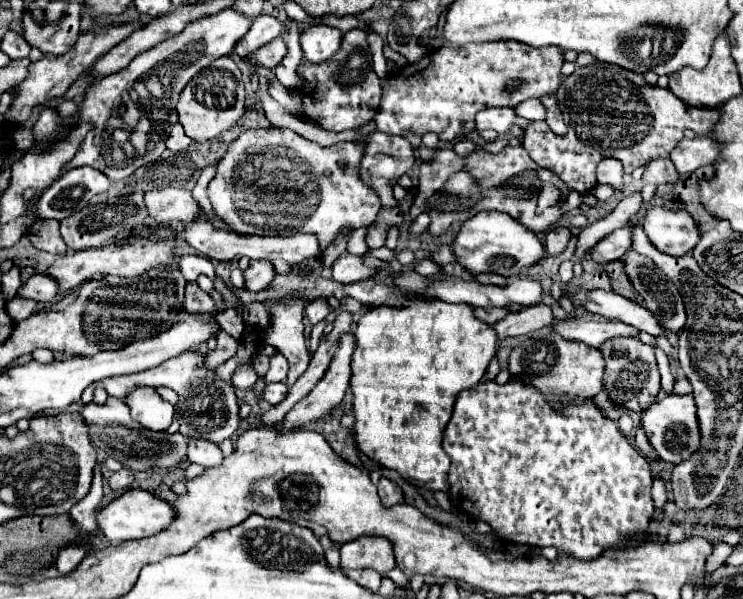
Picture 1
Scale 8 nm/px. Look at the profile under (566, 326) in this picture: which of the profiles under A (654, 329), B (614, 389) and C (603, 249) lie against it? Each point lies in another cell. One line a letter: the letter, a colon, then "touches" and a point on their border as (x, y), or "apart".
A: touches (613, 319)
B: touches (617, 336)
C: apart

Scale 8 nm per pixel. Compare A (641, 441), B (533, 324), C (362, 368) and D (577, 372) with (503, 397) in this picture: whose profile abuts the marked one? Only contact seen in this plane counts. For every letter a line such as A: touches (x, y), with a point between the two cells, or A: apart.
A: touches (639, 450)
B: apart
C: touches (446, 427)
D: touches (545, 397)

